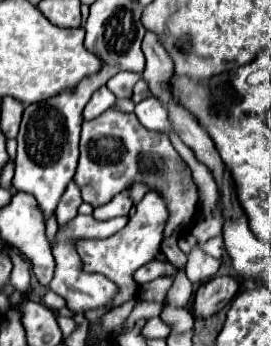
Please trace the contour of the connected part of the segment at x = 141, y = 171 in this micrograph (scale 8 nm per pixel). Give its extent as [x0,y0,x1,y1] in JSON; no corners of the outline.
[73,107,197,237]

